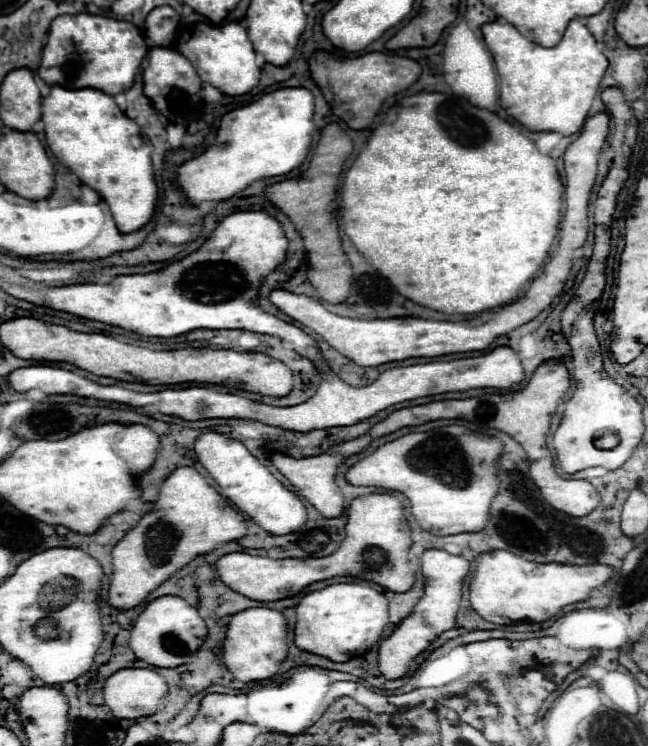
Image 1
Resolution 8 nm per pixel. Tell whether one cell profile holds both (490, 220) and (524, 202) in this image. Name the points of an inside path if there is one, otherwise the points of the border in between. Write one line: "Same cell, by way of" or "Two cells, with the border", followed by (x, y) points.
Same cell, by way of (508, 220)

